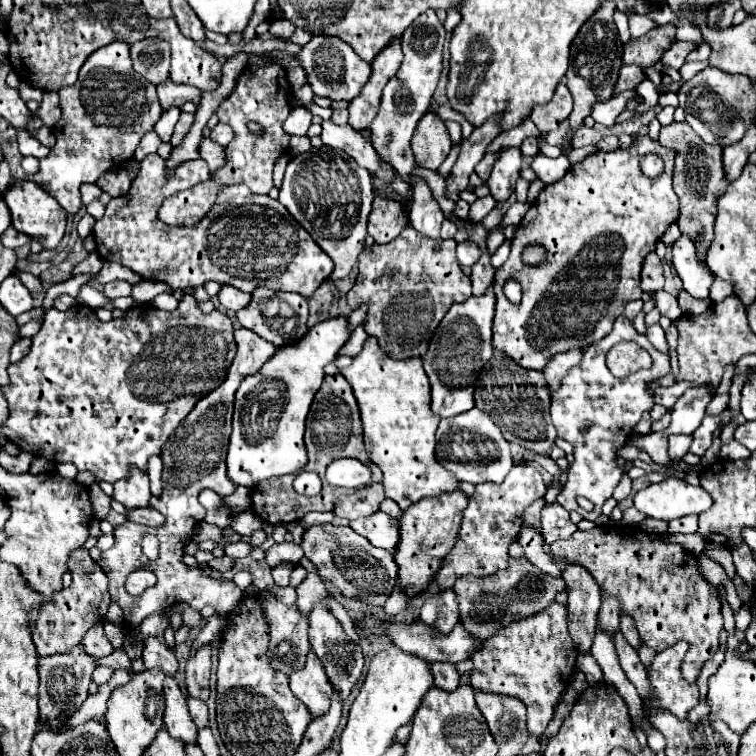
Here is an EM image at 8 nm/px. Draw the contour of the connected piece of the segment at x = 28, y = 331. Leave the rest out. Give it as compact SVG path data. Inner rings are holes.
M43 317L40 319L33 319L29 321L25 325L19 327L18 335L20 335L20 338L33 337L40 330L43 321L44 321Z

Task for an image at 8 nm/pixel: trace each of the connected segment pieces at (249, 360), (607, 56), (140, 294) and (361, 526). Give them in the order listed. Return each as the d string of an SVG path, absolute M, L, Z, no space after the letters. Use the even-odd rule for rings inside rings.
M236 329L236 357L228 369L226 379L216 387L212 393L204 395L194 409L188 413L188 417L176 427L174 437L164 443L162 447L162 495L150 499L150 507L160 511L166 517L166 523L160 527L144 527L132 521L124 521L122 525L114 527L114 547L102 553L102 569L110 577L110 595L112 601L118 603L124 611L124 619L130 625L140 625L144 617L152 613L162 613L170 609L176 603L188 603L196 611L200 611L204 605L212 605L216 613L228 613L234 609L234 605L242 599L242 591L234 585L234 581L228 579L214 579L208 575L202 575L200 567L188 567L182 563L184 547L192 541L194 527L204 519L206 511L198 503L198 493L202 489L214 489L222 495L232 495L236 491L236 485L230 481L226 473L226 453L228 453L228 437L232 429L232 405L234 405L234 393L238 385L244 381L244 377L254 375L268 359L270 353L274 353L274 345L258 337L250 329ZM144 535L156 535L160 541L160 557L156 561L148 561L140 549ZM136 569L148 569L158 577L158 583L150 589L146 589L142 595L132 597L124 583L126 577Z
M600 7L578 31L570 45L570 67L566 71L566 87L573 98L573 109L568 117L571 129L578 129L582 119L590 115L590 107L596 101L610 99L610 89L614 89L614 81L618 79L618 71L622 67L622 41L618 37L618 29L612 19L614 7Z
M142 279L140 283L132 285L132 299L136 303L148 303L152 301L158 293L172 293L172 289L166 283L156 283L156 281L146 281Z
M378 511L370 517L350 521L350 527L366 537L374 547L382 547L390 555L396 555L396 547L400 543L400 519L392 519Z

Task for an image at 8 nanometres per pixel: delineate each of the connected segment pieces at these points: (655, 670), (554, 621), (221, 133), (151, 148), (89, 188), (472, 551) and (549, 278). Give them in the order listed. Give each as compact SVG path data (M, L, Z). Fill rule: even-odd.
M678 641L674 647L658 653L648 669L656 705L672 711L680 721L686 719L686 713L698 705L698 687L684 681L680 673L680 663L686 655L686 649L688 645Z
M552 601L542 613L530 615L522 621L514 621L512 625L506 625L502 631L498 631L494 637L486 639L482 649L478 649L472 655L472 671L470 671L470 685L478 691L486 693L500 693L500 695L510 695L526 703L528 707L528 733L538 737L544 733L546 725L550 723L554 715L554 707L560 701L562 691L570 685L574 667L576 667L576 649L568 633L568 609L562 603Z
M218 123L218 125L212 129L212 133L210 133L210 139L212 139L214 143L222 145L222 147L226 147L226 145L232 141L232 137L234 137L234 131L232 131L228 125L224 125L224 123Z
M150 131L150 133L146 135L146 139L142 139L142 141L140 141L140 145L138 145L138 149L136 149L134 157L140 161L142 157L146 157L146 155L154 153L158 147L160 147L160 137L156 135L156 131Z
M84 183L80 187L82 203L84 205L98 199L103 193L102 190L95 183Z
M522 461L514 463L512 471L500 485L488 481L480 483L474 495L470 497L468 507L464 509L458 541L450 549L450 553L442 559L442 565L434 575L434 583L440 589L450 589L454 587L454 581L462 575L488 577L494 575L498 569L506 569L510 561L508 547L518 539L518 533L524 527L526 509L544 495L546 495L546 485L542 481L542 475L534 467Z
M644 135L644 137L634 139L632 145L630 145L628 149L616 149L616 151L610 151L610 153L596 151L596 153L588 155L582 163L572 165L572 167L568 169L568 173L566 173L560 181L556 181L556 183L544 187L544 191L540 193L540 197L536 199L536 203L530 205L528 213L524 215L524 219L520 221L520 225L518 225L514 237L512 237L512 251L510 251L508 261L506 261L500 269L496 269L496 277L494 277L494 281L496 281L496 287L494 287L494 289L496 289L494 349L502 351L506 357L510 357L512 361L516 361L516 363L518 363L520 367L524 367L524 369L542 371L554 355L564 353L564 351L574 349L574 347L576 347L576 349L586 349L588 345L592 345L594 341L600 341L602 337L606 337L606 335L612 331L614 319L616 319L618 315L624 313L624 307L626 307L630 301L640 299L640 295L642 295L642 289L640 289L640 269L642 269L644 257L646 257L650 251L654 251L654 243L662 237L664 229L666 229L672 221L678 219L680 203L678 203L678 197L676 197L674 189L672 189L672 169L674 169L674 151L668 149L668 147L662 147L658 141L654 141L654 139L650 139L648 135ZM646 153L656 153L656 155L660 155L660 157L664 159L664 175L658 177L658 179L654 179L654 181L648 179L648 177L644 177L642 171L640 171L640 157L646 155ZM534 243L536 243L536 245L546 245L546 259L544 259L542 263L538 263L538 265L526 265L526 263L522 261L522 253L524 253L524 249L526 249L528 245L534 245ZM508 279L516 279L516 281L520 283L520 287L522 287L522 301L520 301L518 305L516 305L516 303L510 303L508 297L504 295L504 283L506 283Z

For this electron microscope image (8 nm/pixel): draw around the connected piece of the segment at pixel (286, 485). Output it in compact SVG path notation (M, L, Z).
M286 475L286 477L272 479L272 481L264 481L262 485L252 489L252 507L260 519L264 519L266 523L300 521L308 511L332 511L336 497L342 493L348 493L346 489L336 489L336 487L326 485L326 481L324 481L324 489L322 489L320 497L300 497L292 487L292 479L294 479L294 475Z

